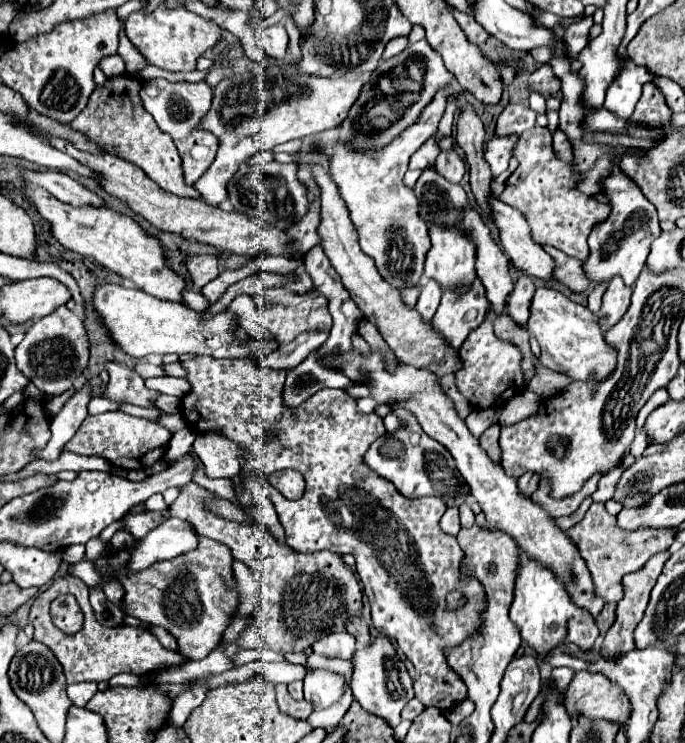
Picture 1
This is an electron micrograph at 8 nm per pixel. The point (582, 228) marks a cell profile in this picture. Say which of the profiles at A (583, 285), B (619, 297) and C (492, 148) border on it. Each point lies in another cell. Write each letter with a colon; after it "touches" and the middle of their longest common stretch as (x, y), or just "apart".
A: touches (564, 252)
B: apart
C: touches (515, 146)

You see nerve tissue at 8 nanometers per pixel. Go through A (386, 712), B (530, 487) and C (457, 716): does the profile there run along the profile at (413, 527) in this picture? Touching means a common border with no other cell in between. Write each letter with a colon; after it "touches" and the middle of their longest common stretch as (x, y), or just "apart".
A: touches (385, 636)
B: apart
C: touches (455, 704)

